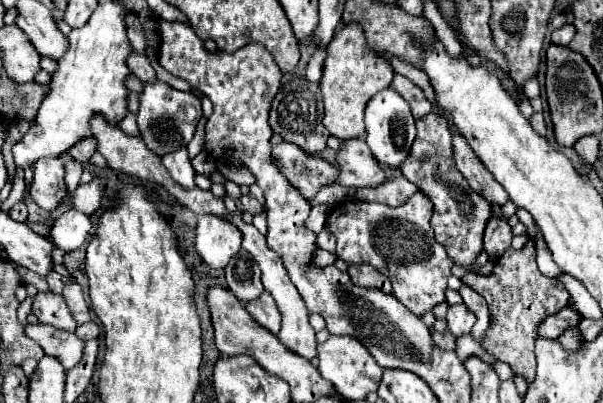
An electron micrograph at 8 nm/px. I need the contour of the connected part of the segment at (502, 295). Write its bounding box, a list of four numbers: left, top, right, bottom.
[463,237,569,383]

